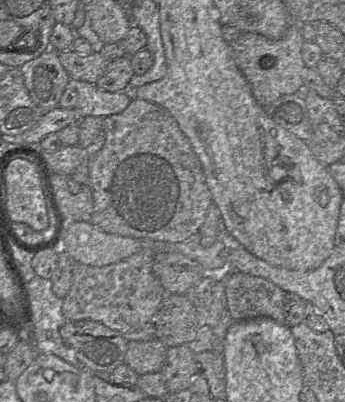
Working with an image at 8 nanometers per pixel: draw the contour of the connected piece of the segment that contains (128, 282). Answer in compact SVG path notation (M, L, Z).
M143 249L118 263L104 267L74 263L72 285L62 305L62 313L67 322L100 322L118 331L127 341L155 339L153 316L166 295L153 273L155 255L151 249Z

